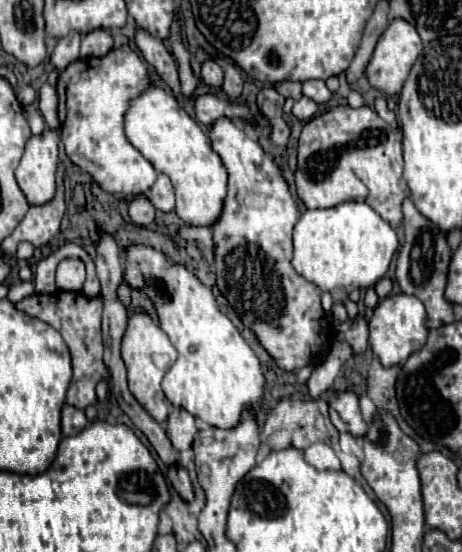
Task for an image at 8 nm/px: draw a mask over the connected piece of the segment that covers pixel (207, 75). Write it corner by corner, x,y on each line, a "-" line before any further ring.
206,60
202,64
202,80
204,80
204,84
208,84
210,88
220,88
222,78
224,78
224,74
222,74
220,66
214,60

